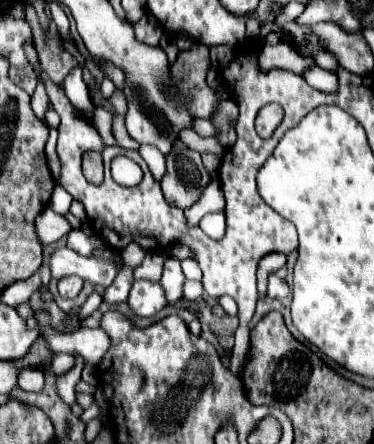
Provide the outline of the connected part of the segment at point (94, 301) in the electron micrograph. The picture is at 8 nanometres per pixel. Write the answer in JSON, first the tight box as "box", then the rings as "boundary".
{"box":[78,291,102,323],"boundary":[[[94,291],[88,299],[86,299],[86,303],[84,303],[84,307],[80,309],[80,315],[78,315],[78,319],[80,319],[80,323],[82,323],[82,319],[84,317],[88,317],[88,315],[92,315],[98,307],[100,307],[102,303],[102,295],[98,295],[98,292]]]}

